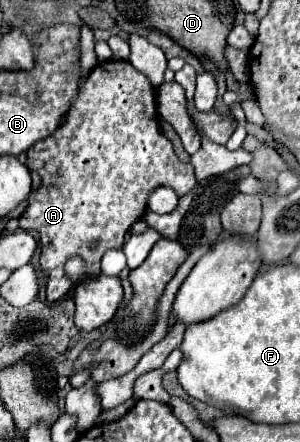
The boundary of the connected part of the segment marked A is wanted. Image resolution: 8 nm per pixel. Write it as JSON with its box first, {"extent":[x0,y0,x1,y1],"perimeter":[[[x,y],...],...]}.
{"extent":[20,61,196,303],"perimeter":[[[104,61],[98,63],[84,79],[72,107],[52,137],[42,139],[28,151],[28,167],[38,171],[42,185],[30,195],[28,207],[20,217],[22,229],[36,229],[40,233],[40,265],[48,275],[46,299],[50,303],[62,301],[72,287],[72,281],[64,275],[64,263],[70,255],[82,255],[90,277],[98,277],[100,259],[110,249],[122,249],[124,235],[130,227],[148,211],[148,197],[160,189],[170,187],[178,197],[188,193],[196,185],[194,165],[184,163],[174,153],[172,143],[160,131],[160,119],[156,111],[156,87],[128,61]]]}

